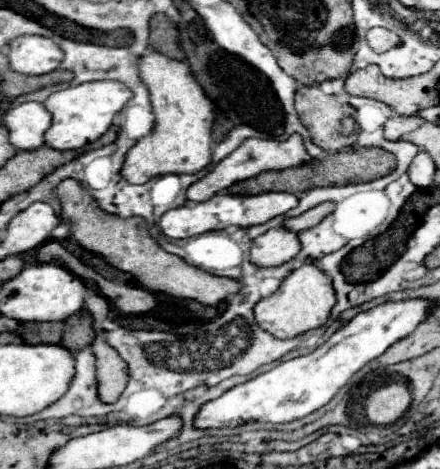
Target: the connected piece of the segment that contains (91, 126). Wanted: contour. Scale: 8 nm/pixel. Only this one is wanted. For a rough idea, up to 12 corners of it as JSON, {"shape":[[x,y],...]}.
{"shape":[[121,81],[51,93],[45,145],[81,149],[133,93]]}

